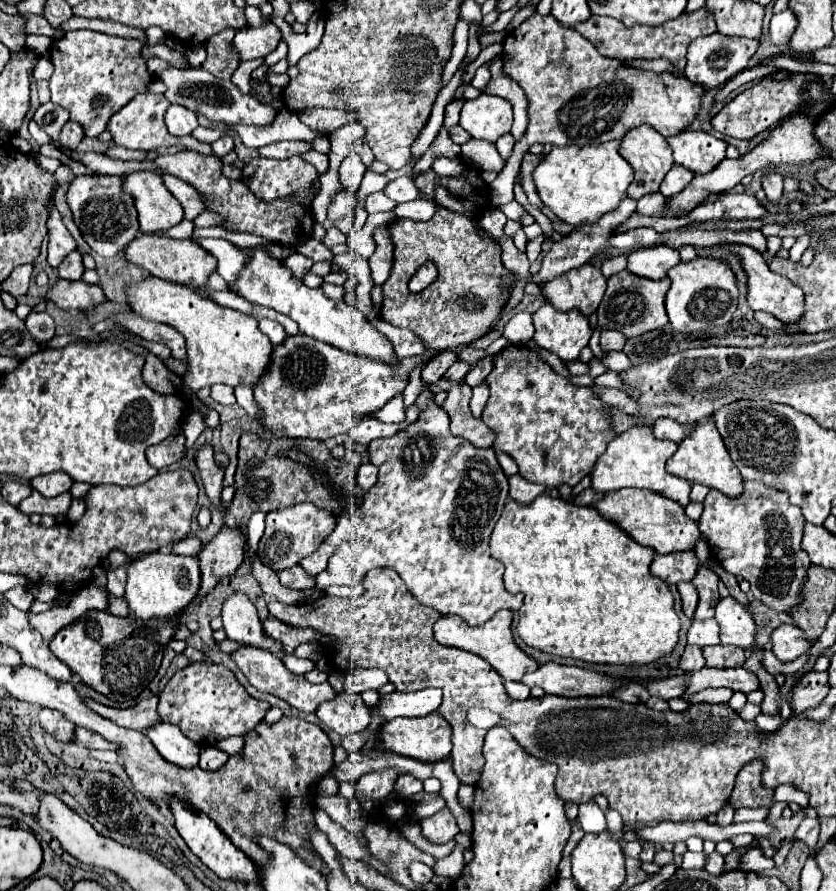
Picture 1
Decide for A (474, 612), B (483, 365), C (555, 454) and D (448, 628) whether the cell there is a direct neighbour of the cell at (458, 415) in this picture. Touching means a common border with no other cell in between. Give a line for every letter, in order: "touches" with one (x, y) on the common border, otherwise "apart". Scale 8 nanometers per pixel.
A: touches (461, 436)
B: touches (467, 384)
C: touches (492, 429)
D: apart

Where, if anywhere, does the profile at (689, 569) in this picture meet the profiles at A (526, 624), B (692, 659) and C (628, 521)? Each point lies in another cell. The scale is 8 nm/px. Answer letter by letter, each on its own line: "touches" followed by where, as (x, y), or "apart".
A: touches (656, 575)
B: apart
C: touches (674, 550)

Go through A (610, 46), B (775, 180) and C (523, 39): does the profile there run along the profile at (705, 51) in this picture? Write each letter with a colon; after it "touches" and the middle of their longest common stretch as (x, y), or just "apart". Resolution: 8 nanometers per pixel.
A: touches (690, 43)
B: apart
C: touches (694, 82)

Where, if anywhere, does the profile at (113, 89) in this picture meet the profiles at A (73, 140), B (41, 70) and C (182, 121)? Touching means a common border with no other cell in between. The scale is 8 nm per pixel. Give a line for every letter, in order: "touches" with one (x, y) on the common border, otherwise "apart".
A: touches (80, 126)
B: touches (52, 64)
C: apart

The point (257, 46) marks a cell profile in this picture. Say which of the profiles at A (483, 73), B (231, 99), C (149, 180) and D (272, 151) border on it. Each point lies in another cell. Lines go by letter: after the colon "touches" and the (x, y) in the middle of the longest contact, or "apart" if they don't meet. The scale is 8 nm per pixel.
A: apart
B: apart
C: apart
D: apart

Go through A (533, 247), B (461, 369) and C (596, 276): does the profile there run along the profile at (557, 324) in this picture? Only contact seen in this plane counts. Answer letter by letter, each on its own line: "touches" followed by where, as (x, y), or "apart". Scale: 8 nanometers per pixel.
A: apart
B: apart
C: touches (567, 310)

